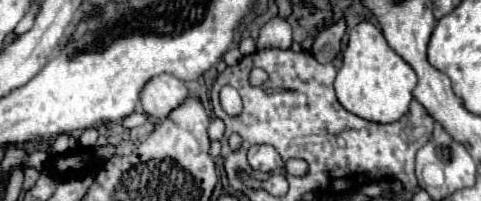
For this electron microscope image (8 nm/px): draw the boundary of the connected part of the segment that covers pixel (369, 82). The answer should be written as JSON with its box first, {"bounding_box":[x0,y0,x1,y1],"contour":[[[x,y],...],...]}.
{"bounding_box":[335,22,417,124],"contour":[[[361,22],[351,30],[349,44],[343,54],[343,66],[335,80],[337,100],[345,110],[363,120],[379,124],[397,122],[409,110],[415,84],[417,76],[413,68],[389,48],[379,28],[375,28],[371,22]]]}

